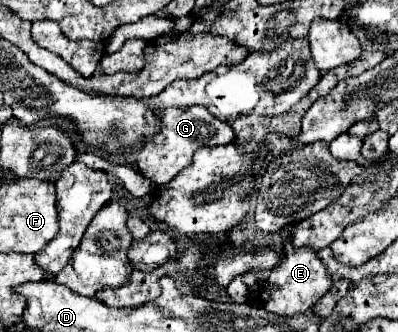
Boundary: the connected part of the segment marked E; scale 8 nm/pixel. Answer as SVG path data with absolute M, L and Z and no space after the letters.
M290 246L290 248L284 248L284 256L286 258L272 270L264 286L264 292L260 294L260 300L262 300L262 308L266 308L272 314L294 316L294 314L306 312L314 304L314 300L326 294L326 290L330 288L330 274L322 264L320 256L310 248L294 250Z

